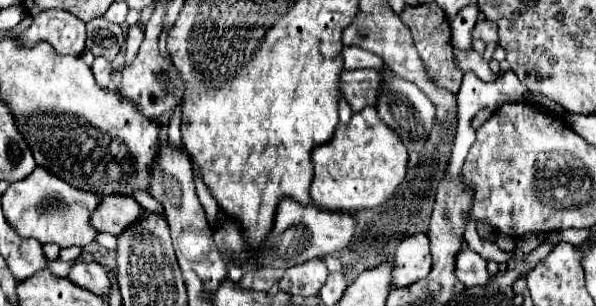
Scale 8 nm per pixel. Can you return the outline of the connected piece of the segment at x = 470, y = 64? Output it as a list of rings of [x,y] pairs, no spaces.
[[[455,49],[455,63],[457,63],[457,67],[461,71],[475,71],[475,75],[479,79],[483,79],[483,81],[493,81],[493,79],[497,79],[501,75],[501,73],[495,75],[489,69],[489,63],[485,61],[485,57],[479,55],[475,49],[471,49],[471,51],[459,51],[459,49]]]

